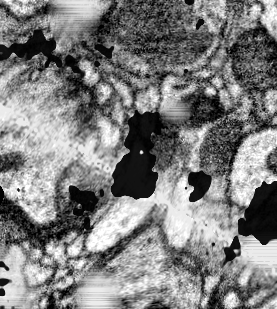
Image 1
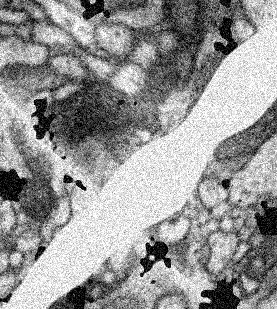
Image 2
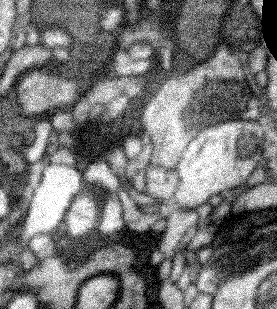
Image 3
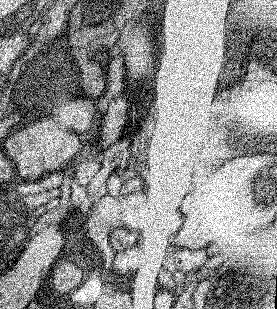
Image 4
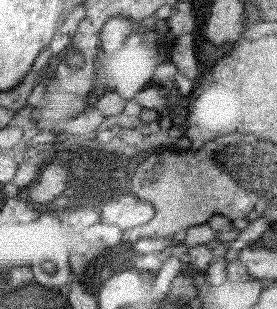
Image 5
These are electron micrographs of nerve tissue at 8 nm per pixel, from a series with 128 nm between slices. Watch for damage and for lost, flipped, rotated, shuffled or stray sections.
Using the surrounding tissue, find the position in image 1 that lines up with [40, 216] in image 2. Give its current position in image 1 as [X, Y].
[48, 251]

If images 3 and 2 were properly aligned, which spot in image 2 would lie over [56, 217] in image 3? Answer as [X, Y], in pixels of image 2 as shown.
[124, 263]

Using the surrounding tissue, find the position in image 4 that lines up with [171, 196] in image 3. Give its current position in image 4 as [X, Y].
[186, 218]

